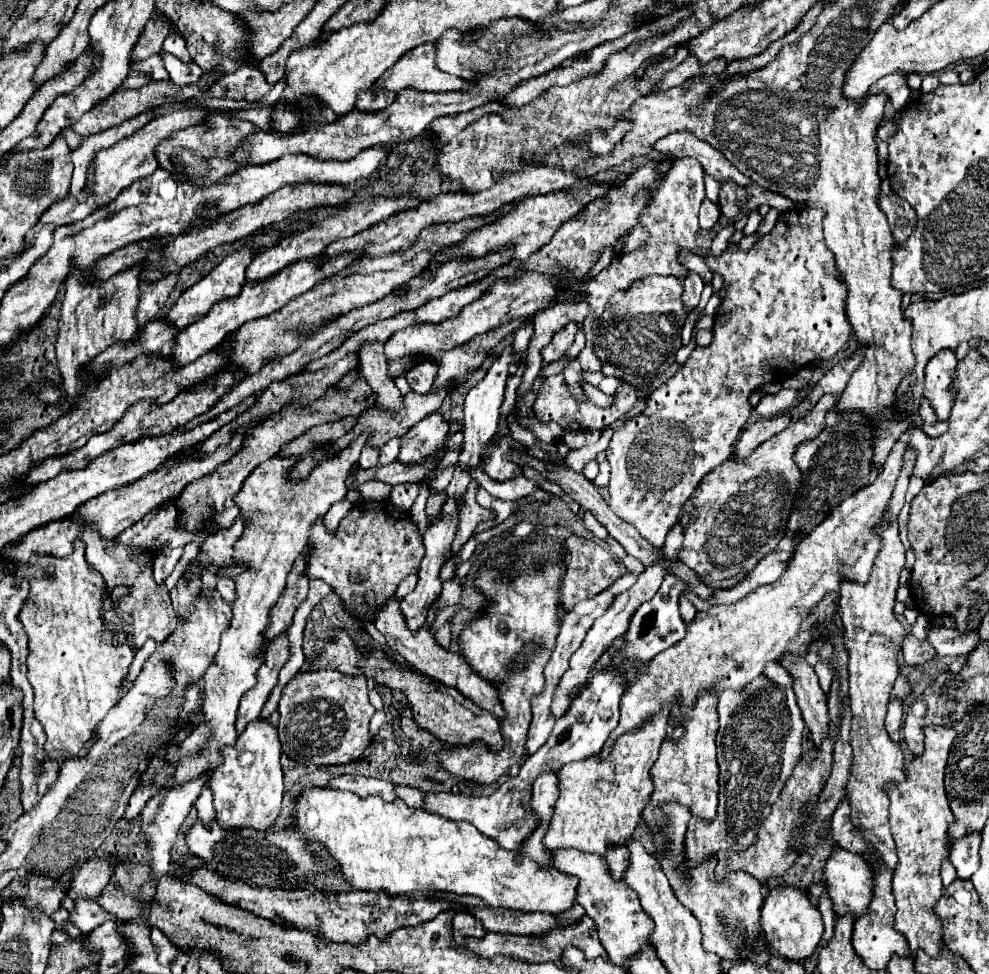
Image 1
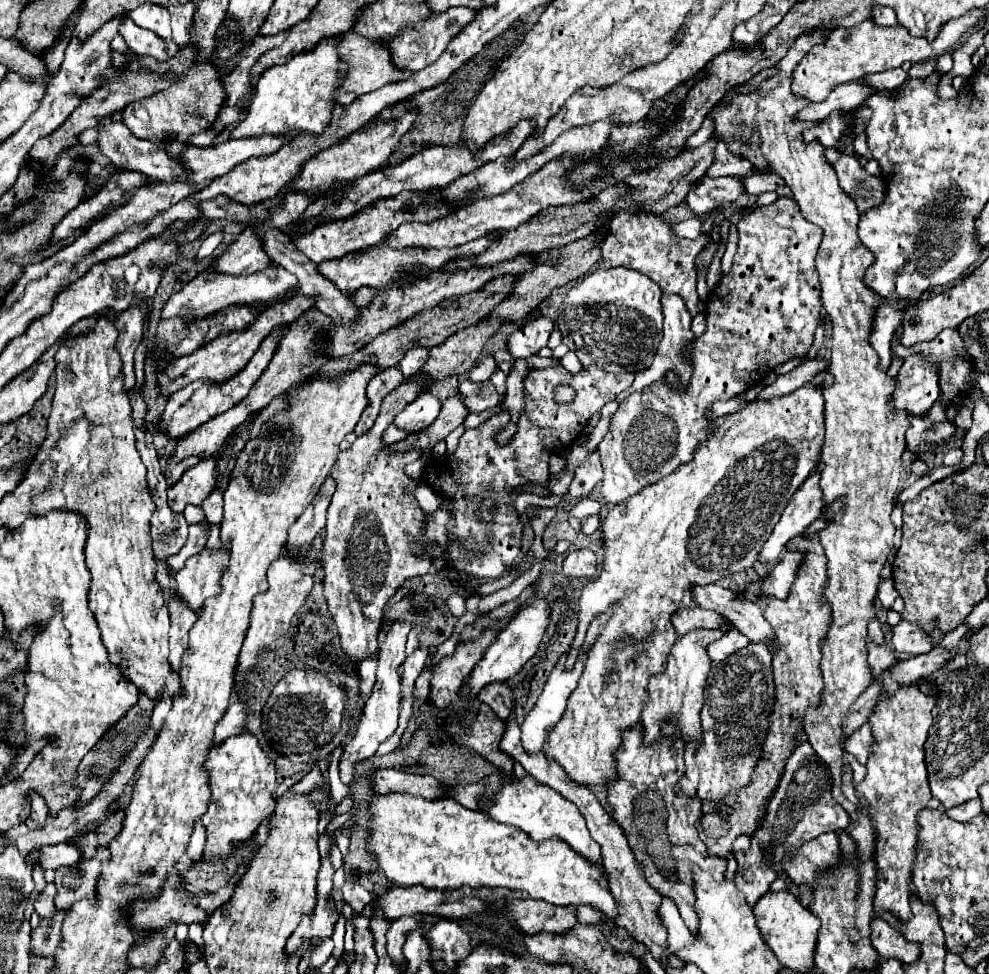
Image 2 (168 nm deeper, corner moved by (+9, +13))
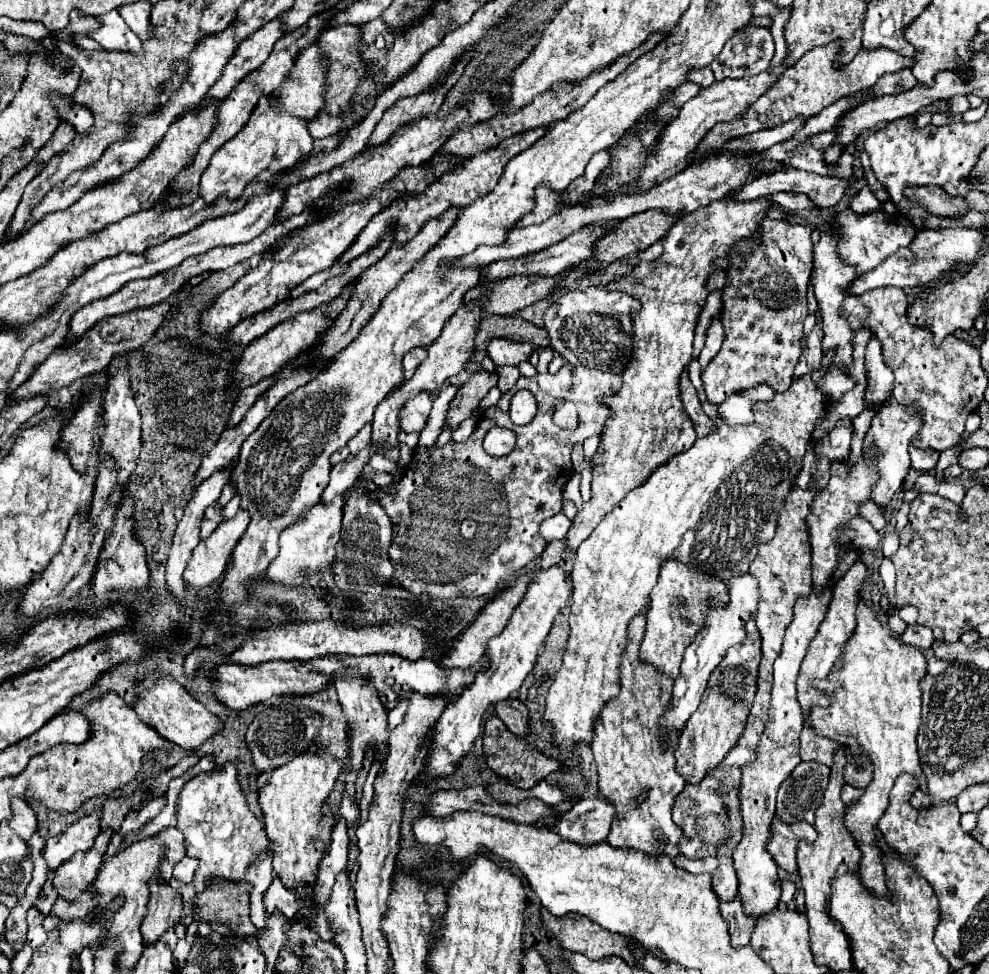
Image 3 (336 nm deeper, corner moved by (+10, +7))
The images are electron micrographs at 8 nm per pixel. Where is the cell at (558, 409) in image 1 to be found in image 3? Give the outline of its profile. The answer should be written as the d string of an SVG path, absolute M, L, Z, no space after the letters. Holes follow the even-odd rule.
M566 363L556 375L544 373L534 377L520 377L518 383L500 397L500 403L480 415L480 421L474 433L464 443L450 441L446 447L416 449L410 465L404 471L400 483L394 485L396 495L376 489L376 497L394 523L394 539L390 547L390 559L396 567L394 585L404 587L418 597L488 597L502 583L510 581L512 575L518 575L534 557L538 557L546 541L540 537L538 527L544 519L562 511L562 489L568 479L574 475L570 453L576 443L582 443L590 435L600 435L604 421L610 415L604 399L620 389L620 375L602 373L598 369L588 369L582 365ZM528 389L538 401L538 413L532 423L520 427L510 421L508 405L516 391ZM556 399L570 399L576 403L580 413L580 423L574 431L560 429L552 423L552 407ZM492 427L510 427L518 441L516 449L500 459L486 455L482 449L482 439Z

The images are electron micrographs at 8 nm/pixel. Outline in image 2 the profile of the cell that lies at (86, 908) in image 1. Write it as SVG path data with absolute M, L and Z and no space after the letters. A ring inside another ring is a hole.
M49 883L37 897L35 897L35 913L39 913L41 917L45 917L47 913L53 913L53 899L55 899L57 891L55 885Z

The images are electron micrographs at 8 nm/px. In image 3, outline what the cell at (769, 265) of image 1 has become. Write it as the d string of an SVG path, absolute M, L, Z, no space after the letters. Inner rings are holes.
M768 217L760 223L760 245L756 241L736 245L722 299L724 343L702 371L710 403L724 403L730 395L758 383L774 387L776 393L790 387L800 357L802 325L808 317L806 293L812 273L812 245L812 227Z

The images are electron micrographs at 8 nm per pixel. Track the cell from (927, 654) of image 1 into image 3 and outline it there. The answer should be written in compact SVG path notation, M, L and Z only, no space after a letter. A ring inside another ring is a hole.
M917 624L909 625L900 639L907 645L920 651L928 651L934 643L933 631L930 628L921 627Z

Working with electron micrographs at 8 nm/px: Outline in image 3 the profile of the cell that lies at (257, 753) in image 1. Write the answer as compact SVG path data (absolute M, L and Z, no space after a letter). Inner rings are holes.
M238 759L236 761L228 761L224 763L222 769L214 769L208 773L200 773L194 779L190 779L180 797L178 797L178 829L184 833L184 845L186 845L186 853L190 857L198 857L200 865L196 869L196 877L194 877L194 887L196 891L200 891L200 883L210 879L210 877L220 877L220 879L228 879L228 881L248 881L252 883L252 893L250 893L250 919L252 923L264 931L266 929L266 915L264 915L264 905L262 905L262 895L264 891L270 887L272 883L272 851L268 849L270 841L268 835L264 833L262 823L256 819L256 815L248 809L246 797L242 793L242 785L238 781Z

